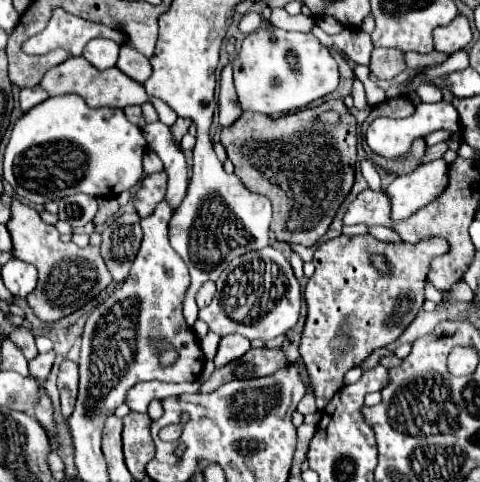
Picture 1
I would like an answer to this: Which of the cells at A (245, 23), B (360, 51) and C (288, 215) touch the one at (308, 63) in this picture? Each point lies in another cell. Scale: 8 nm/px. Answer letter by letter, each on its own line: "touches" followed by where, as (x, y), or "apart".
A: touches (254, 31)
B: touches (322, 42)
C: touches (264, 114)

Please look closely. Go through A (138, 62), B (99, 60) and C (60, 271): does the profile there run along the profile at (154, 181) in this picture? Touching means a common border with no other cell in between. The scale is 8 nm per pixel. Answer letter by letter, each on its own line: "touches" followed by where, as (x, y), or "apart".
A: apart
B: apart
C: apart

